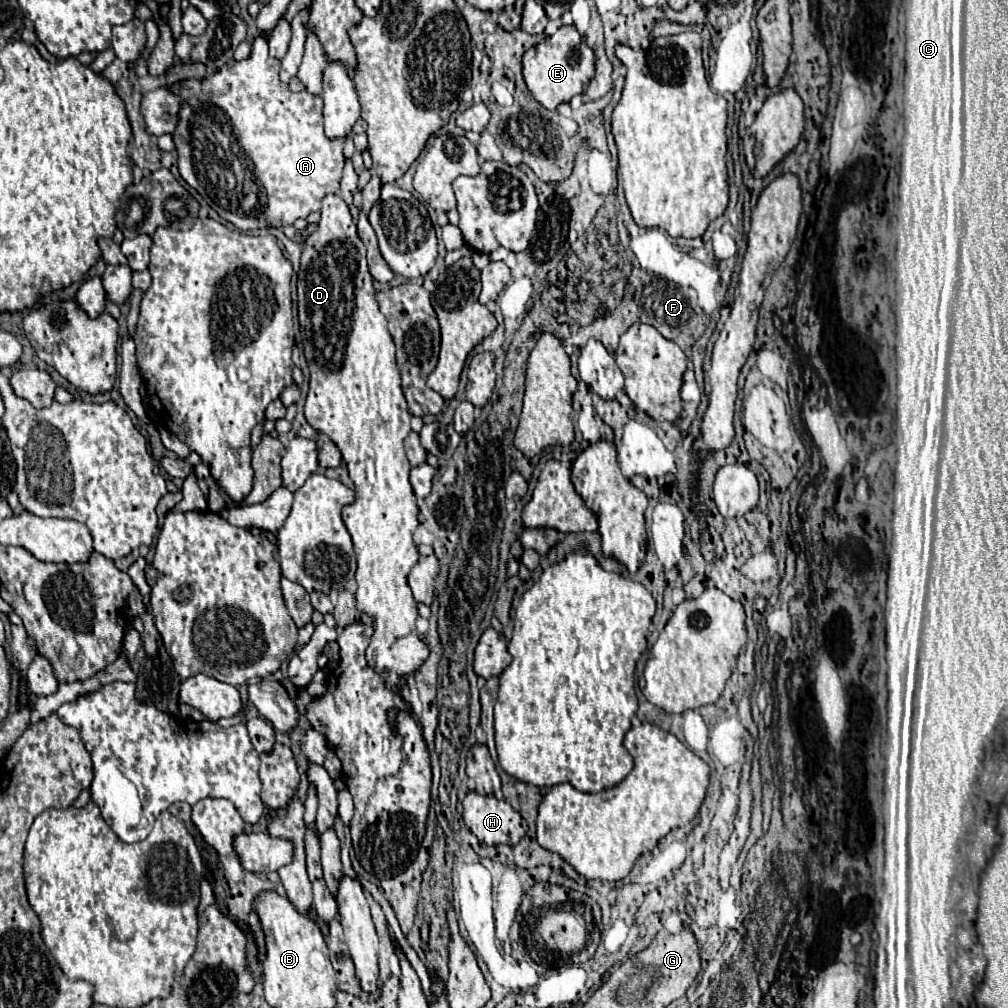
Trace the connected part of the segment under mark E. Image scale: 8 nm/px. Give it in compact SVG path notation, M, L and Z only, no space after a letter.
M573 25L559 27L557 33L545 37L523 55L523 79L533 99L545 109L557 109L561 103L569 103L573 95L579 95L589 79L595 75L595 55L585 39Z

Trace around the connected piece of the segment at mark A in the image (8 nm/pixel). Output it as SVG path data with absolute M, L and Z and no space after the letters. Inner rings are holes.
M257 37L251 55L245 61L225 65L219 73L209 75L203 81L193 79L177 83L179 87L171 87L173 93L179 91L181 97L189 99L189 105L179 113L179 125L173 133L179 153L179 173L211 209L241 231L291 225L299 217L321 211L321 199L327 193L339 191L345 161L343 139L327 139L323 131L323 99L309 91L293 93L279 81L279 65L281 63L267 53L267 39ZM233 165L241 167L245 175L241 183L243 189L239 187L243 193L233 193L235 185L227 185L227 167Z

